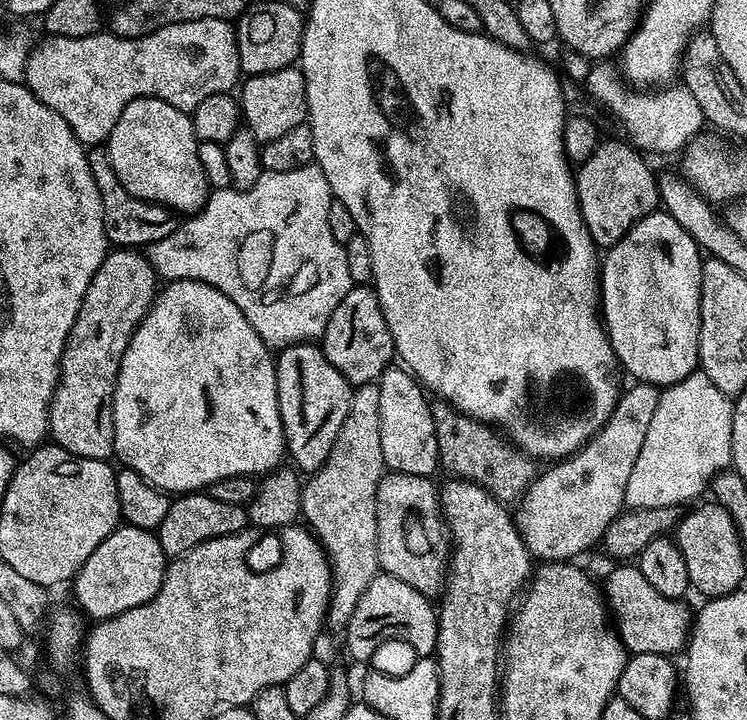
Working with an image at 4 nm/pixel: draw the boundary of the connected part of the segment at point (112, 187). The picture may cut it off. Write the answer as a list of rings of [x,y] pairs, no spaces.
[[[93,147],[88,152],[88,161],[90,174],[94,174],[94,186],[98,186],[98,194],[102,194],[102,214],[109,245],[139,249],[166,238],[166,234],[176,229],[177,217],[169,209],[163,208],[161,204],[146,202],[142,198],[134,198],[134,194],[124,189],[122,182],[118,182],[118,174],[114,174],[114,166],[110,166],[110,158],[103,147]]]

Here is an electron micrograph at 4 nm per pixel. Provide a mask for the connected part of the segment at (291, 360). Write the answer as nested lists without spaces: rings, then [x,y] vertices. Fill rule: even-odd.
[[[316,342],[281,348],[275,361],[278,410],[282,418],[287,459],[292,459],[297,465],[292,464],[301,473],[317,472],[322,462],[330,458],[330,446],[334,446],[334,438],[338,438],[338,430],[346,419],[346,410],[350,410],[353,385],[342,378],[337,368],[330,366],[323,347]]]

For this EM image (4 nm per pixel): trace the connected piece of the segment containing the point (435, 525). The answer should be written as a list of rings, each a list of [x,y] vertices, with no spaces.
[[[388,472],[378,482],[378,562],[380,572],[402,578],[422,595],[436,598],[446,587],[450,537],[440,510],[435,479],[401,472]]]

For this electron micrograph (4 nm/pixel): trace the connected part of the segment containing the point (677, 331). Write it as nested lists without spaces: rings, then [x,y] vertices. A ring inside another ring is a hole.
[[[663,210],[651,212],[646,218],[639,222],[622,237],[613,248],[607,249],[605,258],[599,265],[600,269],[600,307],[602,309],[602,319],[604,321],[604,330],[608,333],[608,341],[612,343],[612,349],[616,355],[619,367],[624,368],[633,377],[633,381],[642,384],[654,384],[657,386],[667,386],[682,382],[682,378],[693,375],[697,371],[700,363],[698,354],[698,342],[700,341],[700,265],[702,263],[701,249],[697,248],[694,238],[674,222],[670,213]]]

